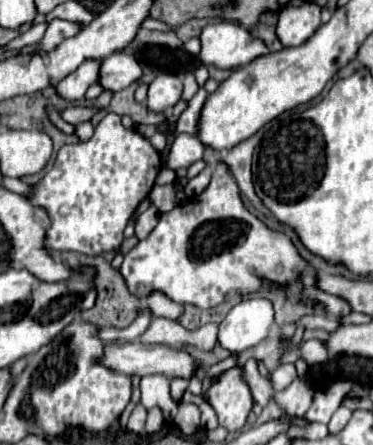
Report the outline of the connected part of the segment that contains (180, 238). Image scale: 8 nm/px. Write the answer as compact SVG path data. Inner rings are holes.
M218 164L208 188L200 196L160 214L158 226L148 234L148 238L140 240L138 246L124 256L120 274L130 292L140 298L160 290L178 304L194 304L198 308L218 306L230 290L240 294L256 292L262 288L262 278L272 288L286 280L290 282L290 292L296 276L302 274L306 288L296 294L298 300L322 302L328 312L332 312L330 306L342 306L346 312L346 300L314 288L314 274L304 274L306 266L308 264L298 256L286 234L270 230L244 208L238 186L230 180L230 172Z

